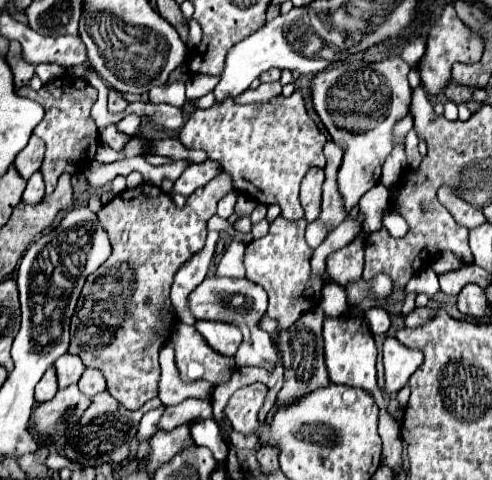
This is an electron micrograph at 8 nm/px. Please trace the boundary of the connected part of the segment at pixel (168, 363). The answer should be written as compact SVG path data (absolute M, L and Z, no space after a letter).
M168 342L160 350L159 364L161 367L161 381L159 381L159 399L163 405L177 405L185 401L187 397L197 399L211 399L213 385L209 381L195 381L195 383L183 383L177 375L175 364L175 350L171 342Z

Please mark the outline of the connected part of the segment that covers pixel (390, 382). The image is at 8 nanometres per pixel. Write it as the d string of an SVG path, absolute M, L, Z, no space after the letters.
M387 337L383 343L383 367L385 367L385 391L397 393L403 385L407 385L409 377L417 369L419 361L423 361L421 351L413 351L401 345L395 337Z

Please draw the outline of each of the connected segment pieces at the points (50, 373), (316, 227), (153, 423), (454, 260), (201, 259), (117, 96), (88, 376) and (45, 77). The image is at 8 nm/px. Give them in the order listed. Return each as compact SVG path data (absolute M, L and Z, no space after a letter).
M47 369L45 375L41 377L41 381L37 383L35 387L35 401L41 403L41 401L49 401L53 399L57 393L57 377L55 377L55 369Z
M313 221L313 223L309 223L309 225L307 225L305 239L307 239L307 243L309 243L309 247L311 247L311 249L317 249L317 247L321 245L321 241L325 239L325 235L327 235L327 231L323 229L323 223Z
M159 409L159 415L153 415L153 411L149 411L149 415L141 419L141 423L139 423L139 433L137 433L137 445L141 445L145 439L149 439L149 437L157 431L161 415L163 415L163 409Z
M441 253L435 259L435 273L445 273L445 271L457 269L461 265L463 265L463 261L459 261L459 257L455 257L453 253Z
M209 233L203 251L195 253L195 257L191 257L191 261L187 265L181 265L179 273L175 275L175 281L171 287L171 303L175 305L177 315L183 323L189 323L189 325L195 323L195 317L191 317L189 309L185 307L185 301L187 301L187 295L191 293L191 289L195 289L195 285L199 285L203 281L203 277L207 275L211 257L215 253L217 237L219 237L219 233Z
M109 89L109 113L123 113L127 105L129 103L121 93L115 93L115 89Z
M85 369L81 379L79 379L79 389L87 395L87 397L93 397L97 395L99 391L105 391L105 377L97 371L97 369Z
M53 63L35 67L35 75L37 75L43 83L49 83L53 77L61 77L63 73L65 73L65 69L63 69L61 65L53 65Z

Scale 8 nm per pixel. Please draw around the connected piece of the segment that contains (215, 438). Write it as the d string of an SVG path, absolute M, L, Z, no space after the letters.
M195 419L191 423L191 435L197 445L205 445L211 449L217 461L225 461L229 455L229 447L219 433L219 425L215 419Z

